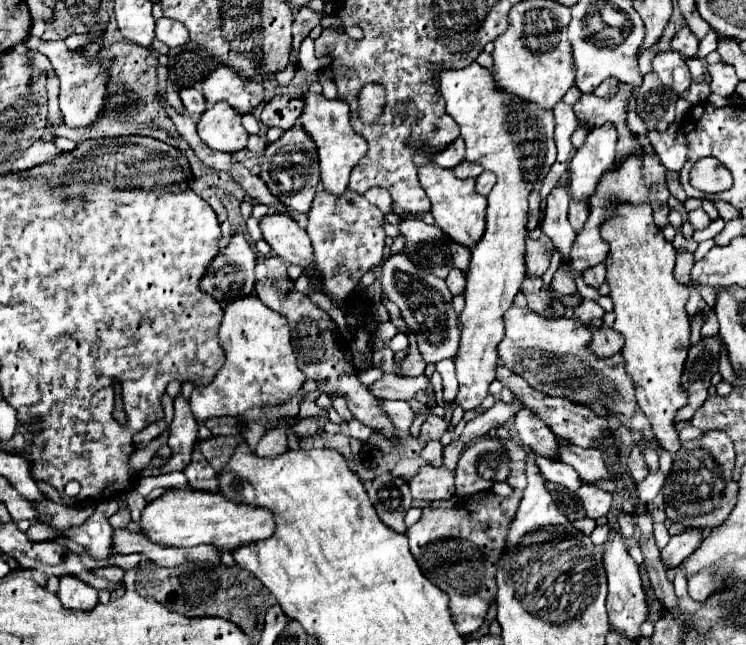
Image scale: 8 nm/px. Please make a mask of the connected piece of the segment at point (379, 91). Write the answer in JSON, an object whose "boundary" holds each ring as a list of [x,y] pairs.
{"boundary":[[[367,83],[357,95],[359,115],[363,123],[375,123],[385,111],[385,87],[381,83]]]}

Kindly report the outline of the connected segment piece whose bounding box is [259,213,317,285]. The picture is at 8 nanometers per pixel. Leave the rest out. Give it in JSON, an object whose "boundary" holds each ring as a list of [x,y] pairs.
{"boundary":[[[273,213],[265,215],[259,221],[263,239],[271,245],[271,249],[285,261],[293,265],[301,265],[305,271],[309,269],[311,279],[317,285],[317,271],[313,267],[313,247],[311,239],[301,229],[291,215],[285,213]]]}

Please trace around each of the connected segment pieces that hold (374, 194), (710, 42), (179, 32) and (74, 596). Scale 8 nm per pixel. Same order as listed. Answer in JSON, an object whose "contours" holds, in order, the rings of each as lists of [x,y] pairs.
{"contours":[[[[373,187],[373,189],[369,189],[369,191],[365,193],[365,199],[367,199],[369,203],[377,205],[383,213],[391,213],[391,211],[393,211],[393,207],[391,207],[391,195],[389,195],[385,189]]],[[[713,30],[700,41],[698,49],[698,57],[703,59],[713,51],[716,51],[718,46],[718,35]]],[[[167,17],[157,19],[157,27],[155,27],[155,37],[159,41],[163,41],[167,47],[177,47],[189,41],[189,35],[185,31],[185,27],[177,21],[171,21]]],[[[63,575],[59,579],[57,597],[61,599],[63,607],[75,609],[75,611],[89,611],[97,605],[97,589],[89,587],[81,579],[75,579],[73,575]]]]}

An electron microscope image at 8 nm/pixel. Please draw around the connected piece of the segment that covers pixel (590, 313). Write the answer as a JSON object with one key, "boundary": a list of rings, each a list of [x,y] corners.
{"boundary":[[[581,301],[581,305],[577,305],[575,309],[573,309],[573,315],[581,321],[581,323],[589,323],[591,319],[595,319],[595,317],[603,317],[603,309],[595,303],[595,301]]]}

